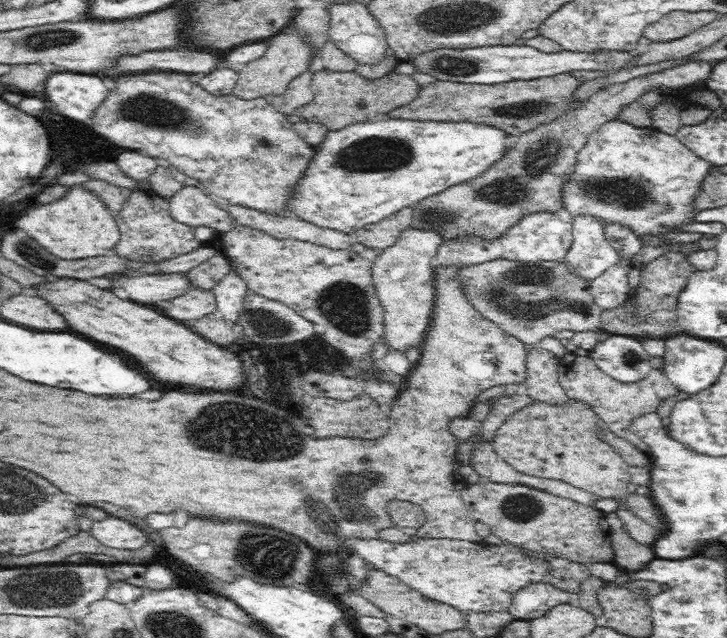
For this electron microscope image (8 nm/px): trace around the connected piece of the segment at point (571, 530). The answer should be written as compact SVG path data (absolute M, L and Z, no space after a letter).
M478 482L462 488L462 498L466 502L469 515L476 521L482 521L490 527L490 533L503 542L514 544L522 549L550 551L574 563L589 565L592 563L611 563L613 553L609 546L609 528L602 512L589 508L573 500L560 498L540 490L522 485Z

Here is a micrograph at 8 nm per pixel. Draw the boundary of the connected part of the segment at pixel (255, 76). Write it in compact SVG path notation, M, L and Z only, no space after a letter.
M292 29L270 37L267 45L268 47L261 58L246 64L242 70L238 70L238 81L232 90L234 97L240 100L254 100L270 95L282 95L289 82L308 69L311 62L309 49Z

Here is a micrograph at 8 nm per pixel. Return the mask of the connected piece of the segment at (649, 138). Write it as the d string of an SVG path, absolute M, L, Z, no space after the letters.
M610 120L589 136L577 156L576 172L566 188L565 208L568 215L591 214L609 222L628 224L637 235L664 233L671 226L688 223L690 200L698 193L710 170L706 161L690 153L675 136L651 128L638 128Z

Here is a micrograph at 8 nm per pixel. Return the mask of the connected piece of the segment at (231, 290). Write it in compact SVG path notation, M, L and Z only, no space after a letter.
M231 270L210 291L214 295L216 310L222 315L222 320L231 325L236 324L242 312L242 296L247 292L244 281Z

